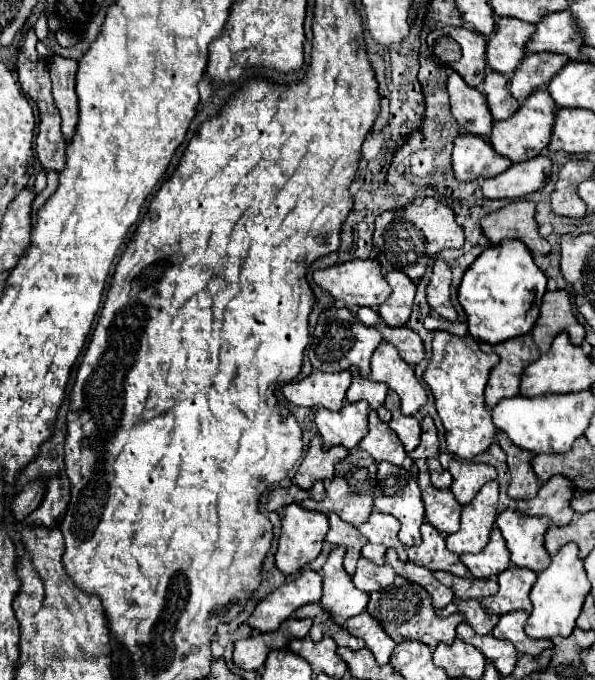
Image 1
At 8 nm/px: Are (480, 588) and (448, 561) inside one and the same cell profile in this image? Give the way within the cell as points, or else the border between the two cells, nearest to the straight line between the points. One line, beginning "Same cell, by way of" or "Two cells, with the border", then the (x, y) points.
Two cells, with the border (434, 573), (438, 571), (445, 571), (450, 572), (451, 574), (455, 574), (455, 576), (458, 577), (465, 577), (469, 574)

